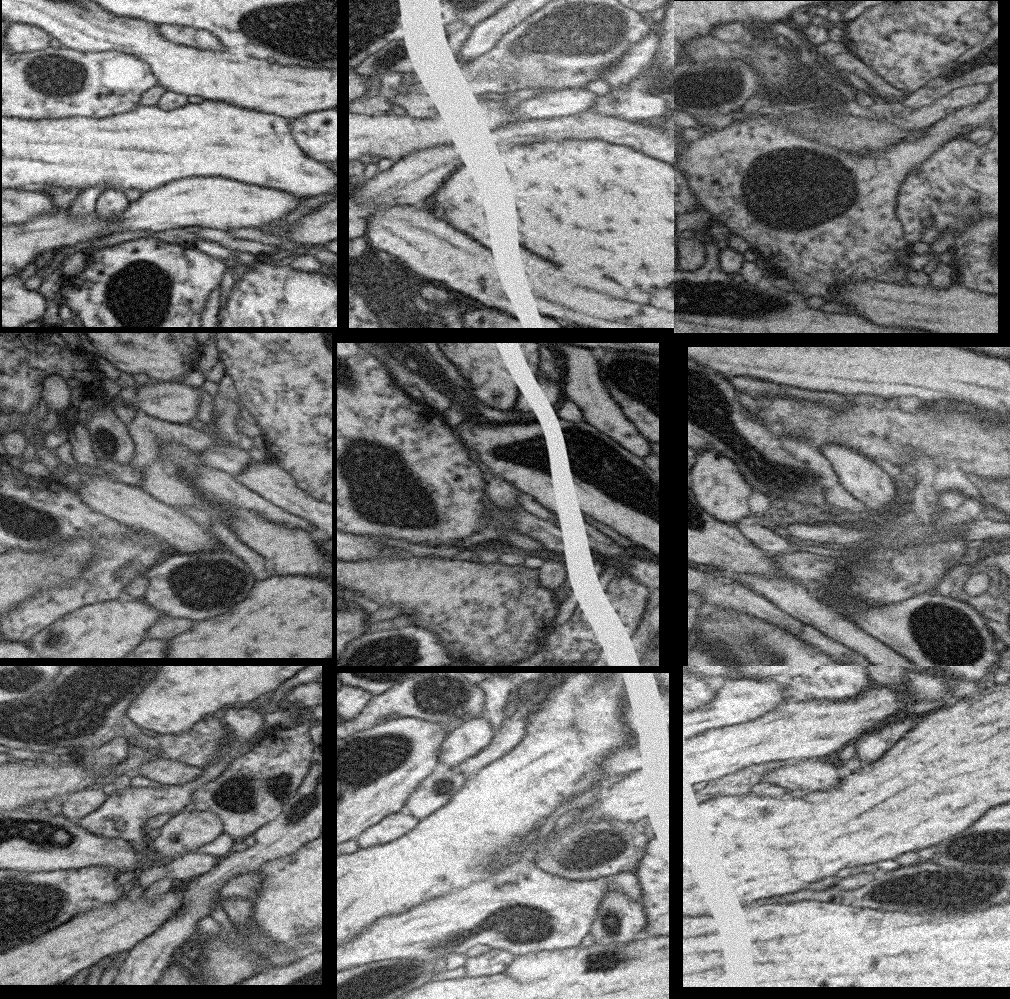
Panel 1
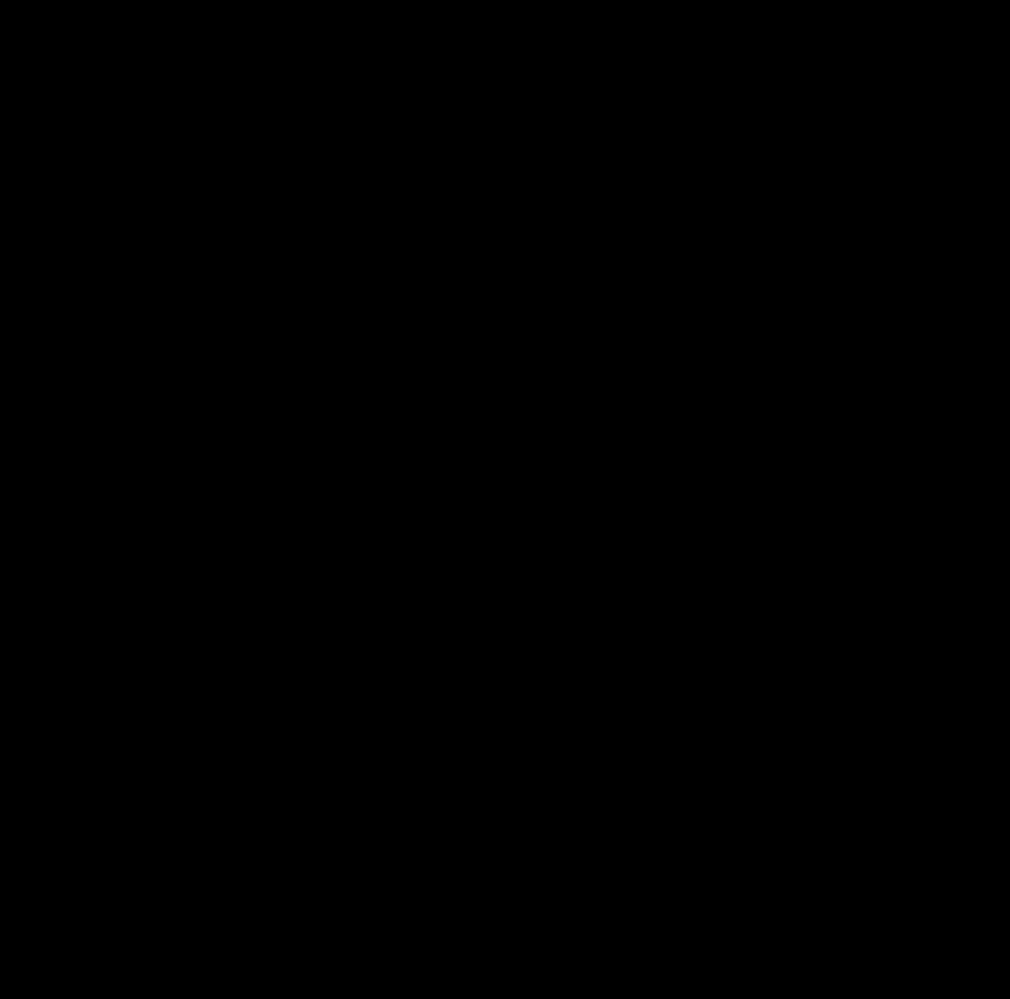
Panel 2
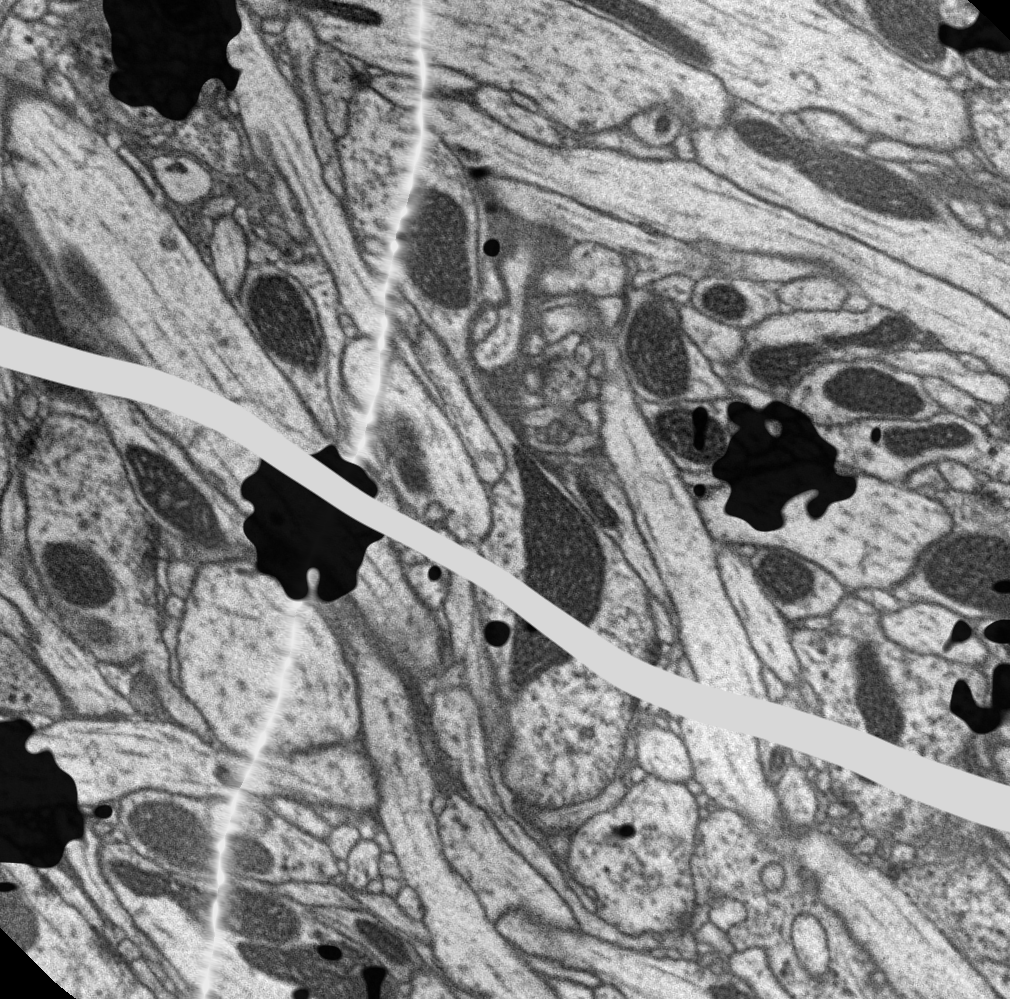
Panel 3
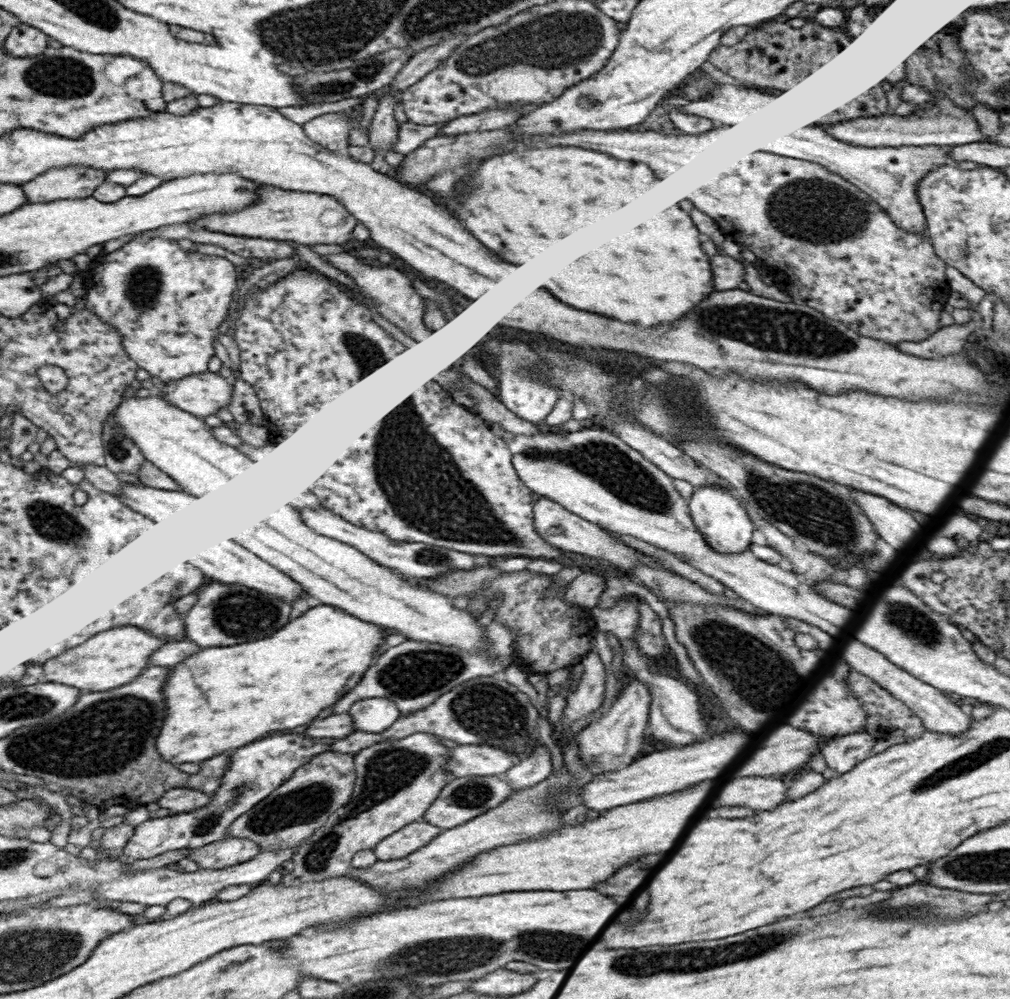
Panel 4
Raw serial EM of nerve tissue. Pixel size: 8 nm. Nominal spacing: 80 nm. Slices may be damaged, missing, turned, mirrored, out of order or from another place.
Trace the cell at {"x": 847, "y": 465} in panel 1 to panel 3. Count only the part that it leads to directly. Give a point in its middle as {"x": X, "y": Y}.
{"x": 229, "y": 249}

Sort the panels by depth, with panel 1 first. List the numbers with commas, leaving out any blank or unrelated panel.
1, 4, 3

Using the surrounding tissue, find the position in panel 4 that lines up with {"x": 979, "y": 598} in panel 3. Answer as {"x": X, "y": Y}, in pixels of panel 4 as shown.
{"x": 81, "y": 718}

